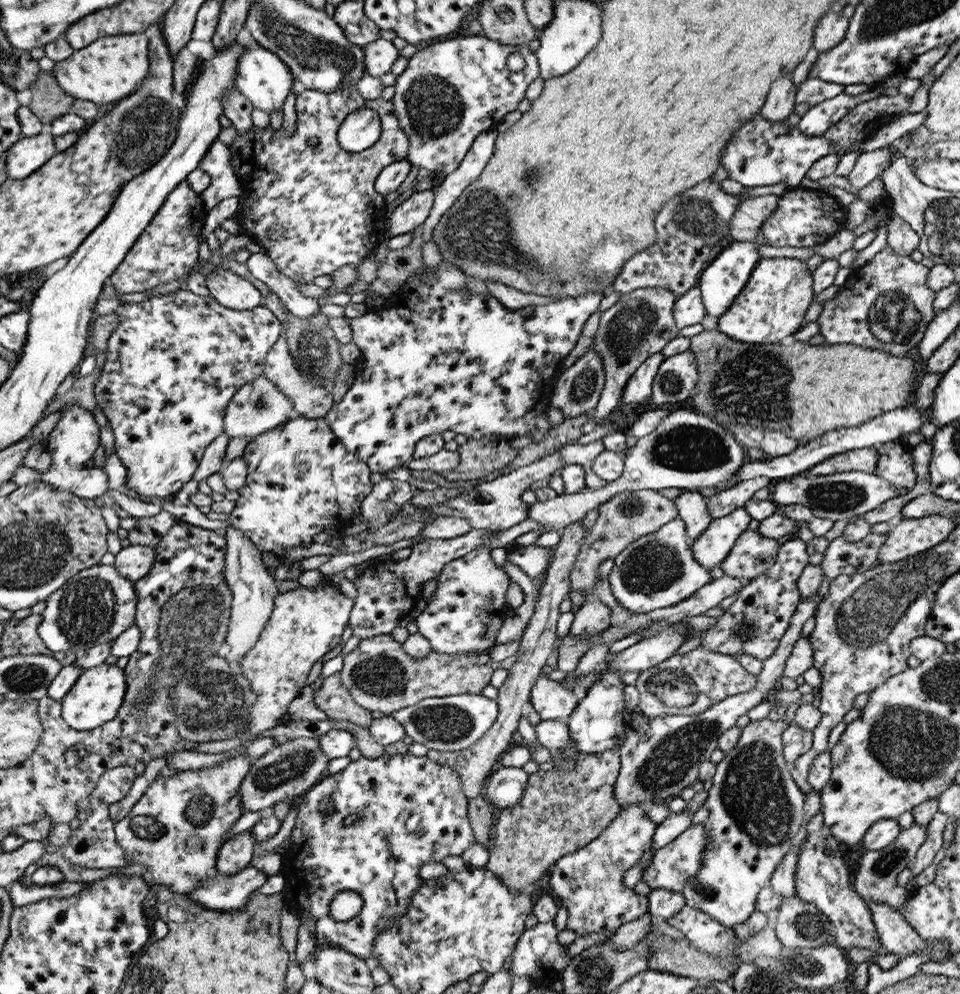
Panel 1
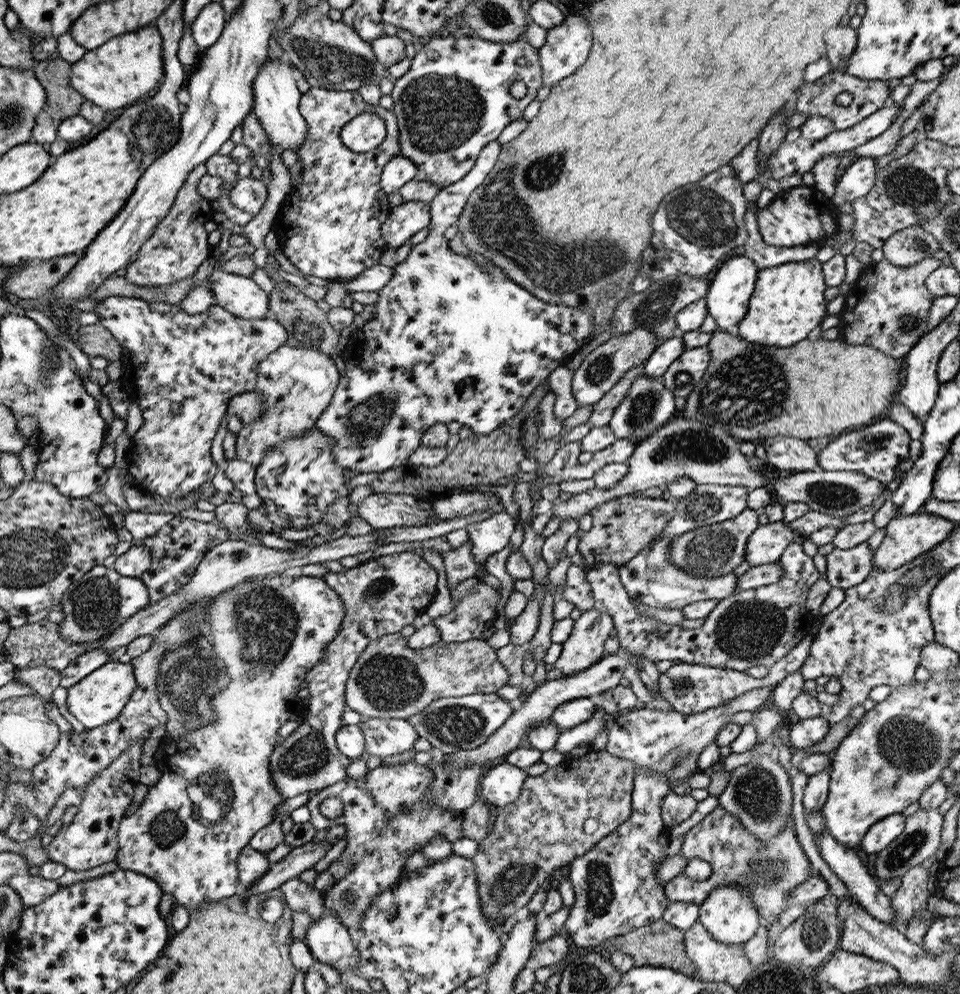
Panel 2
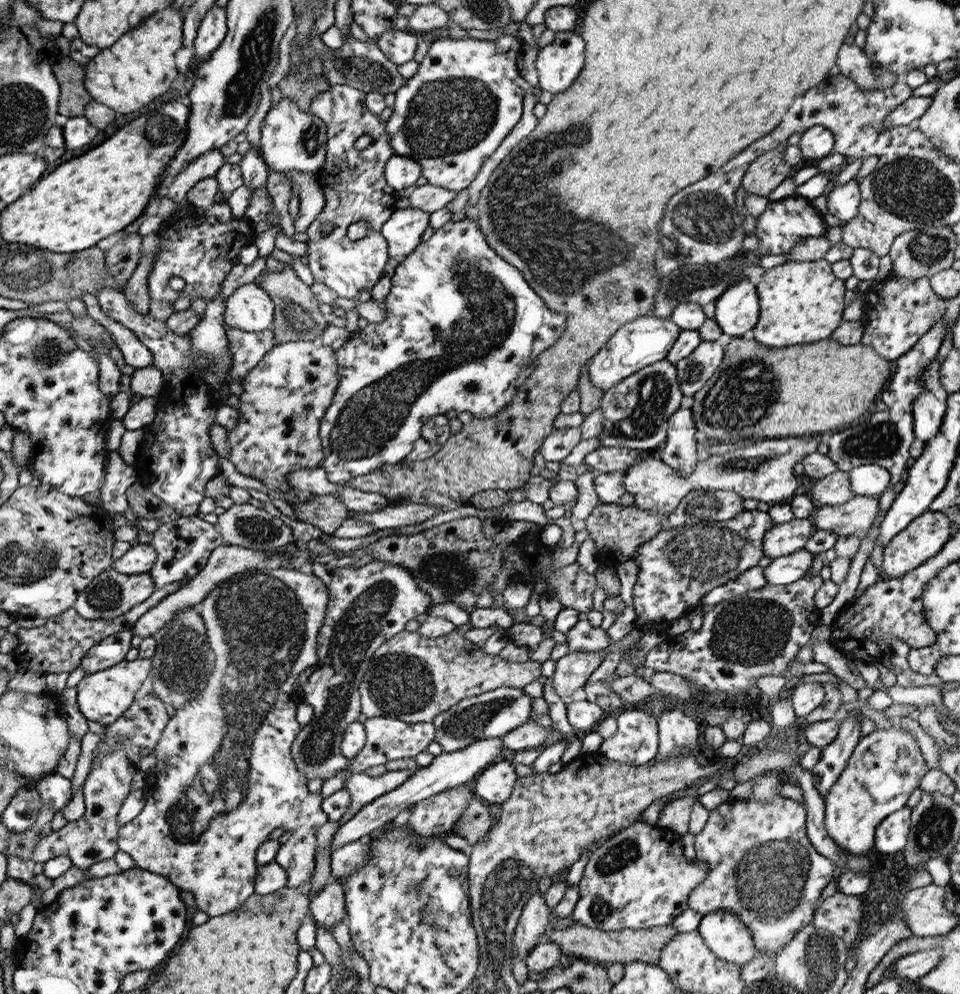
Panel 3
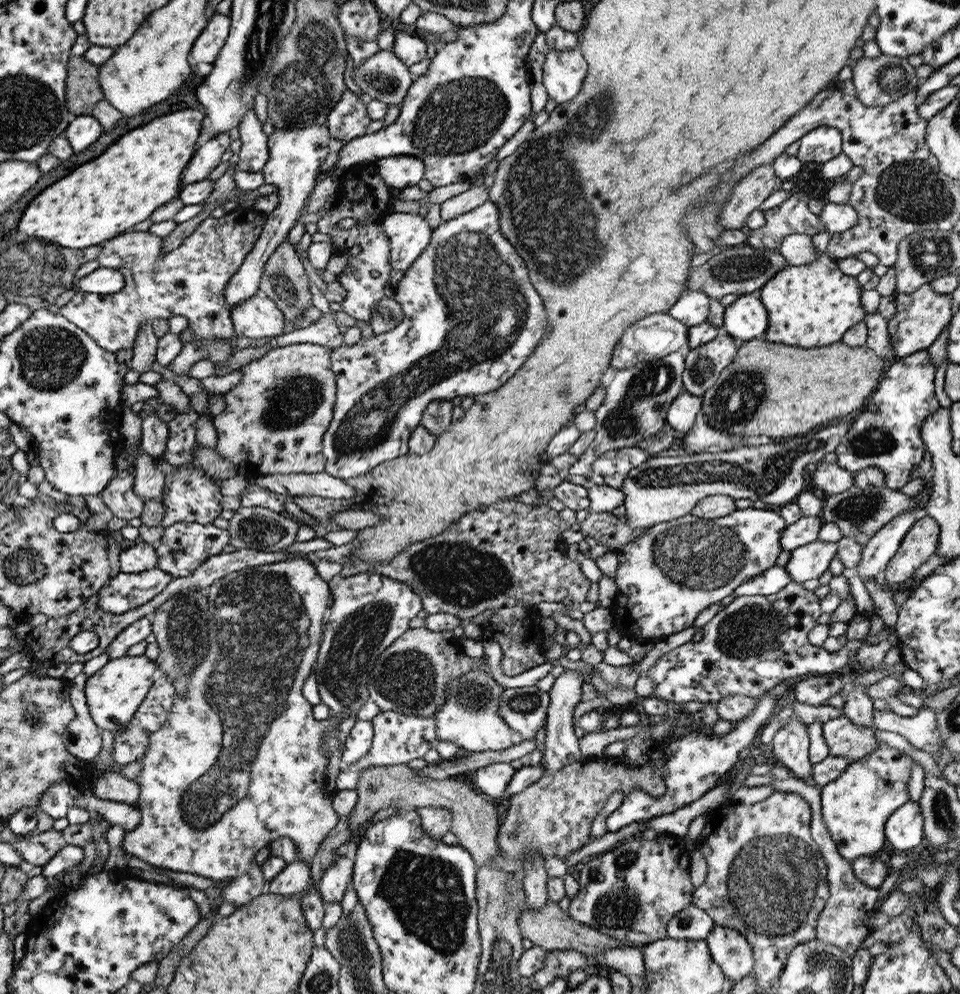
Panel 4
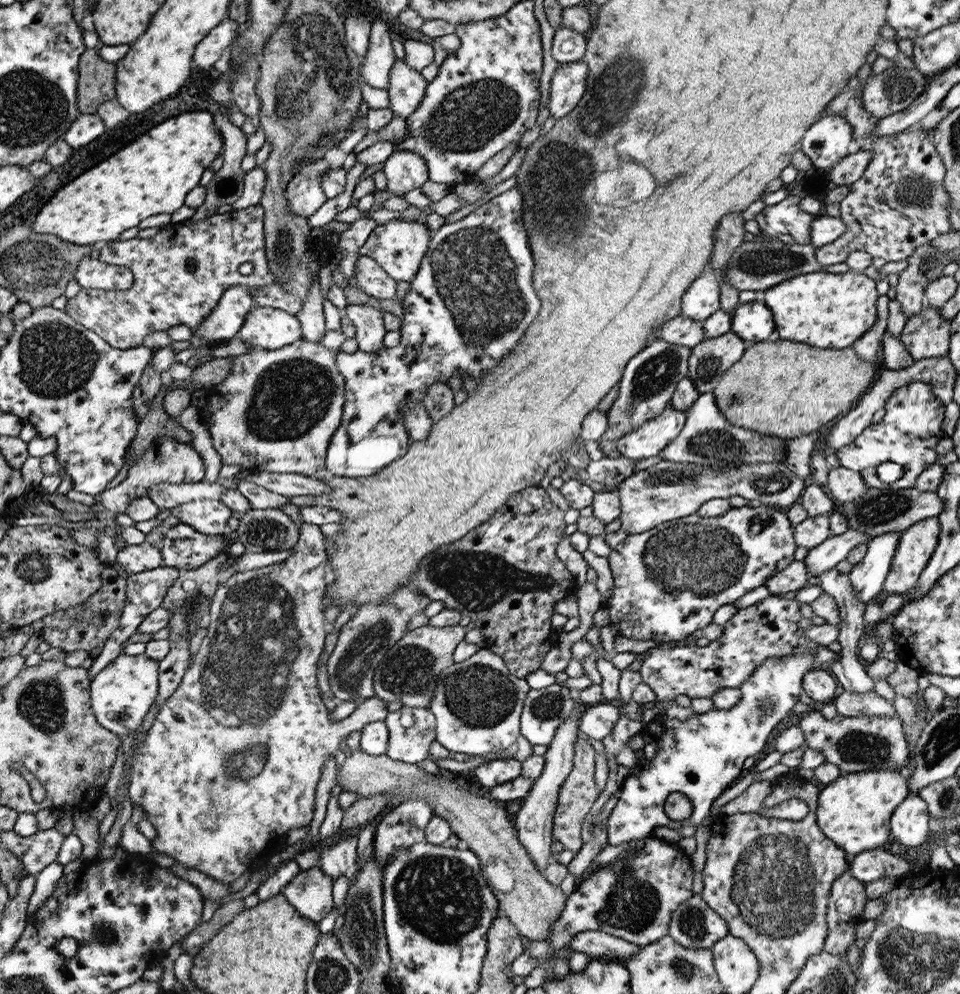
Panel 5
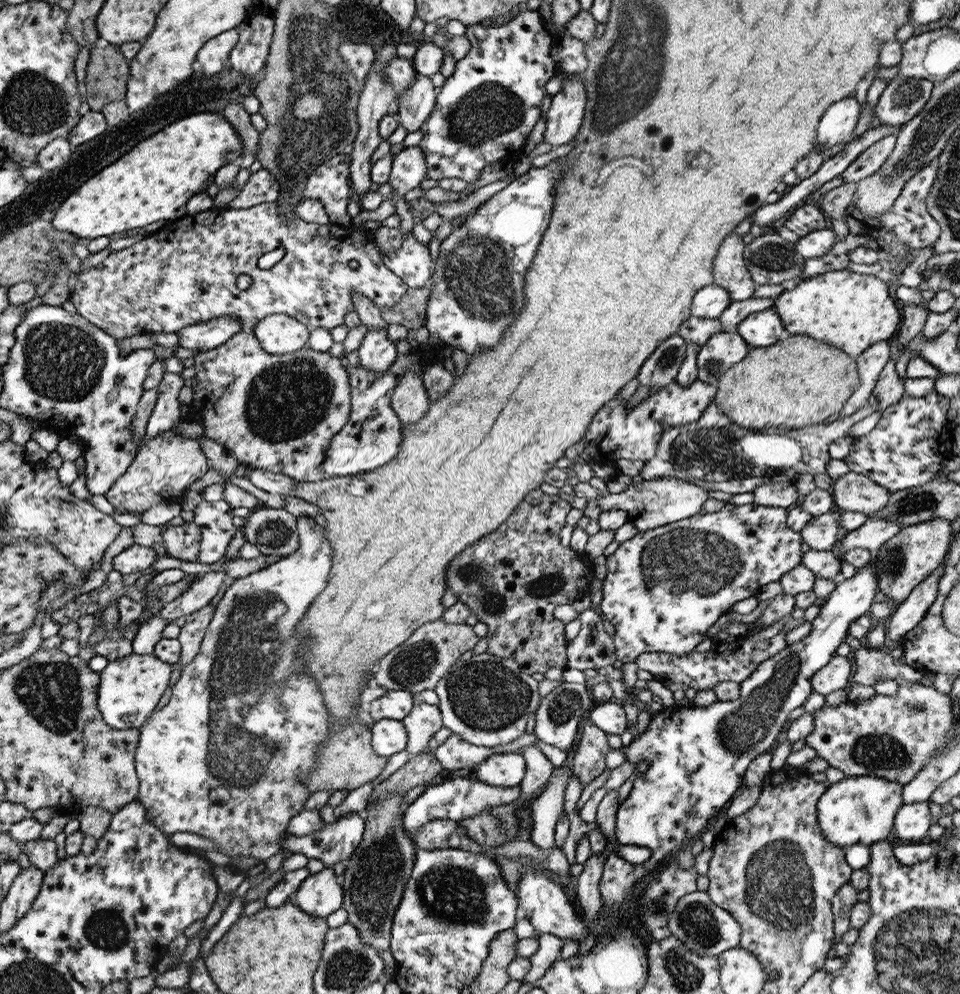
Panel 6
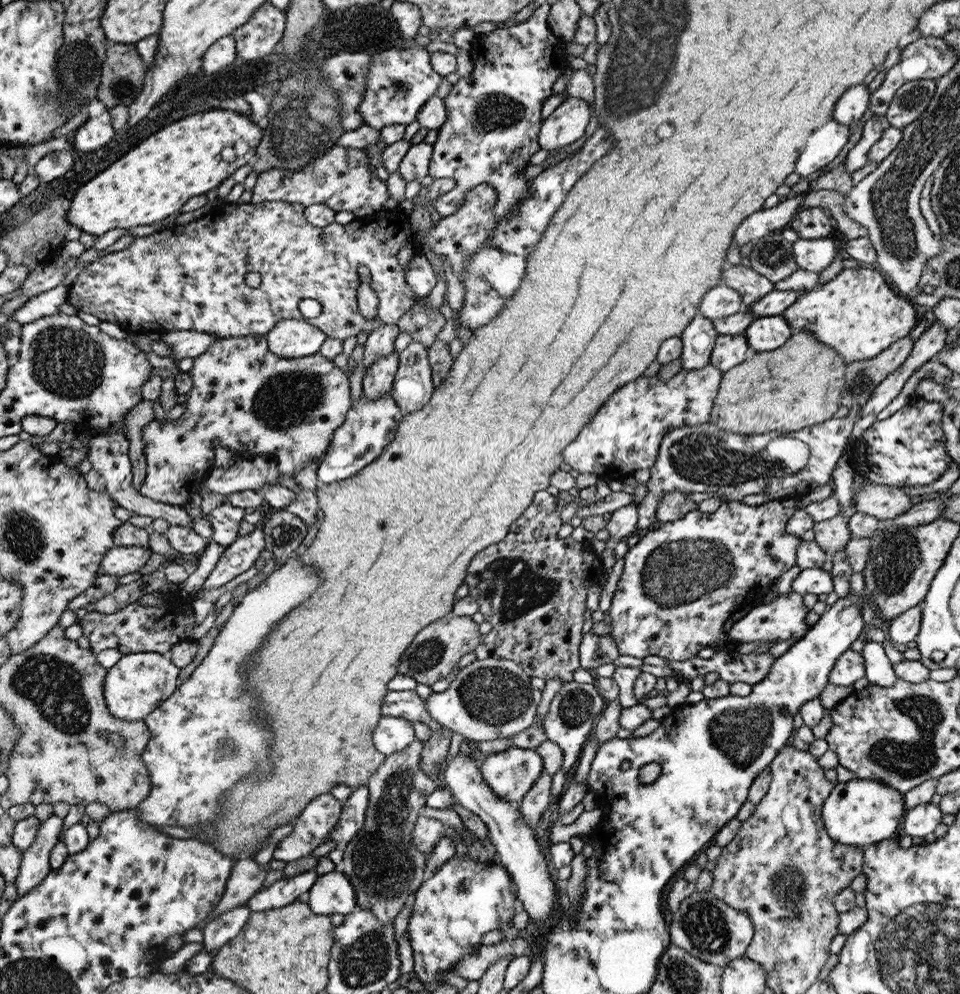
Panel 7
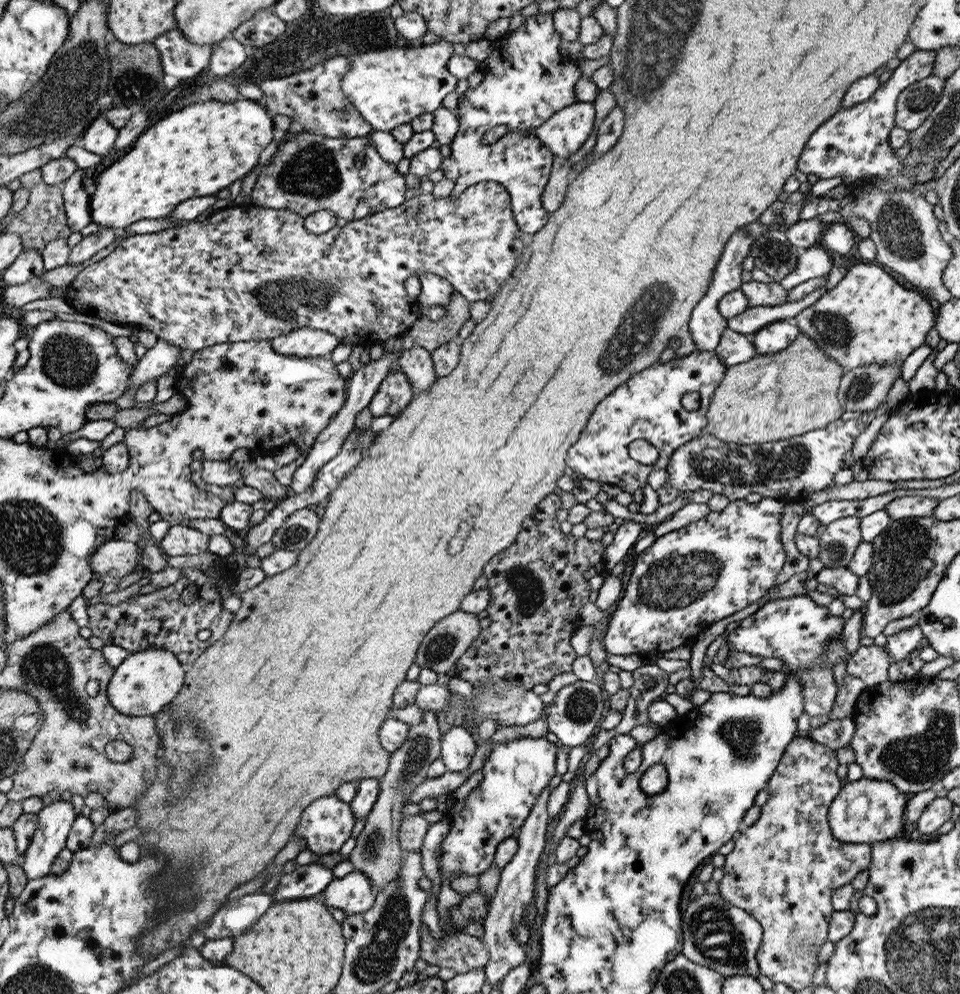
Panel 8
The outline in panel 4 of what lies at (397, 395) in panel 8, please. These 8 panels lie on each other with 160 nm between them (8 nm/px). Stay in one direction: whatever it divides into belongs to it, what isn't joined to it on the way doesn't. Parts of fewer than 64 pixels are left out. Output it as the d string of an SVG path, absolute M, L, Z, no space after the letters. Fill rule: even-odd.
M356 163L346 167L339 179L337 199L332 209L317 222L317 232L332 237L333 255L344 255L354 246L360 246L358 255L348 259L347 267L338 275L337 282L346 289L346 298L338 307L355 318L370 324L372 307L384 298L384 287L388 284L390 270L393 269L388 248L388 237L382 229L383 220L390 206L390 188L384 184L384 179L378 172L376 163ZM342 218L357 220L358 227L352 229L337 229L335 224Z

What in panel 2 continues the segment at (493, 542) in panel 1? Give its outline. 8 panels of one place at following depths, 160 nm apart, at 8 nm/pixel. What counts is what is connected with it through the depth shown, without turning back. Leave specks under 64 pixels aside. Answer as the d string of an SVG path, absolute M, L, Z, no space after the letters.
M414 551L374 557L355 568L345 568L343 572L328 572L324 575L324 580L345 602L347 614L338 635L326 648L327 659L306 675L308 687L303 693L303 704L309 710L309 718L289 738L282 740L270 755L273 784L283 798L289 799L305 792L317 791L350 778L346 770L352 759L340 751L336 739L337 732L342 728L340 716L346 706L345 688L349 671L374 640L394 633L400 634L404 626L412 625L414 618L418 618L435 597L436 578L438 574L434 572L434 568Z

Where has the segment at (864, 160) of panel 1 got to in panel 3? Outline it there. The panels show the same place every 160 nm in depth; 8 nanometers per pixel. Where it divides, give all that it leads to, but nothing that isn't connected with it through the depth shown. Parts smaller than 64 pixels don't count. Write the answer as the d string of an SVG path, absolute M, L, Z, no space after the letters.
M860 177L834 187L828 195L827 206L829 212L837 216L842 222L852 220L859 209L861 201Z

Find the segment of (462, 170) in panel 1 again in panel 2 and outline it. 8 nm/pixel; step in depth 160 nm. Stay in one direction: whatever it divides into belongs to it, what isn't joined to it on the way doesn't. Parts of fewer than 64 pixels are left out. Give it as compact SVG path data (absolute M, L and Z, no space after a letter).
M498 139L492 140L490 144L486 144L470 172L467 172L466 176L458 180L458 182L441 188L440 192L432 199L430 203L430 222L428 224L430 232L428 236L422 242L413 245L408 257L393 268L392 278L378 292L379 297L375 303L376 313L371 320L366 321L363 327L360 327L360 330L358 330L360 338L352 340L352 344L350 344L352 350L348 350L345 354L347 366L341 372L341 382L338 383L331 403L318 417L316 425L325 435L330 435L333 438L335 442L335 459L338 460L338 464L346 469L356 469L359 474L366 474L366 472L380 473L407 463L409 456L421 446L421 438L425 435L424 432L439 422L448 424L456 420L456 422L460 422L460 424L470 428L476 435L490 434L506 420L516 416L522 410L529 396L534 394L539 383L547 380L555 368L564 365L565 361L578 348L580 349L581 345L586 343L585 339L587 337L593 336L595 318L592 311L586 310L582 312L578 307L566 306L564 304L555 305L540 300L537 296L530 294L530 292L514 283L513 280L510 280L503 273L503 270L492 261L486 261L485 258L484 262L488 264L488 267L480 267L476 261L468 259L464 255L458 255L450 251L448 247L449 242L444 237L445 230L456 223L469 196L486 180L488 173L496 164L501 150L502 146L499 144Z

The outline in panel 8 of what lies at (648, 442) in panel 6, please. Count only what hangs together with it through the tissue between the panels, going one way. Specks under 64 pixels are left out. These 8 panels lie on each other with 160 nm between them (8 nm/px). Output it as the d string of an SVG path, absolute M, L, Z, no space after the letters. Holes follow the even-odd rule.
M696 349L686 357L677 357L668 363L657 361L631 376L596 406L578 440L568 450L567 465L573 468L575 477L614 485L628 496L638 490L642 492L650 472L665 468L674 449L704 430L712 395L726 371L727 366L714 351ZM688 392L698 392L699 409L688 411L682 407L680 400ZM638 439L647 440L660 451L656 464L642 464L630 458L629 444Z

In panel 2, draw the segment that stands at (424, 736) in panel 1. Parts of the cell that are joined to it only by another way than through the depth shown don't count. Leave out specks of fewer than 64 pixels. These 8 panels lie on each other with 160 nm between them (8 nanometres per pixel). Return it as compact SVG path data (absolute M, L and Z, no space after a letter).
M474 693L463 697L436 699L424 711L417 712L407 718L416 729L418 736L428 740L436 753L449 755L462 748L476 748L487 741L487 738L498 730L514 712L513 702L498 697L496 693Z

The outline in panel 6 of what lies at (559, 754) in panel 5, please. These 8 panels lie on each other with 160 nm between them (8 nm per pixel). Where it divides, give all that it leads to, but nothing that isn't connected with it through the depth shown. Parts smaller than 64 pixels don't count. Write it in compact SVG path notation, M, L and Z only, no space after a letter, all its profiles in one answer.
M566 766L553 770L552 778L545 782L542 792L529 804L532 816L531 842L542 849L555 847L555 828L564 813L564 791L571 776Z

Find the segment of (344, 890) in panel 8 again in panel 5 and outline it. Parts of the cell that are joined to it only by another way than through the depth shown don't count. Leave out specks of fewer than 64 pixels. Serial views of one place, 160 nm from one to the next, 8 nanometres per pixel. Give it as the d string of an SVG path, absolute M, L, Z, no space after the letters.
M310 867L296 874L284 886L281 893L302 916L319 923L322 918L335 910L334 901L332 901L333 883L334 880L324 874L321 868Z

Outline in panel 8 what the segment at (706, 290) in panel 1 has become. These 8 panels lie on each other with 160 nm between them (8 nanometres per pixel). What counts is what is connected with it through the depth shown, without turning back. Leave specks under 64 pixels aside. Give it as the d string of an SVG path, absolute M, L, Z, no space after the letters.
M786 320L774 321L760 327L753 334L754 348L758 355L774 354L788 348L800 332Z

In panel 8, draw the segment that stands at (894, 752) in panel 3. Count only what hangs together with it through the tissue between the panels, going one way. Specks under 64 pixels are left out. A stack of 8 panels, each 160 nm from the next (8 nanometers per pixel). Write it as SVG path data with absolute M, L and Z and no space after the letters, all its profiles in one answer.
M862 778L845 782L827 812L832 836L850 844L872 844L894 838L904 826L906 794L884 780Z

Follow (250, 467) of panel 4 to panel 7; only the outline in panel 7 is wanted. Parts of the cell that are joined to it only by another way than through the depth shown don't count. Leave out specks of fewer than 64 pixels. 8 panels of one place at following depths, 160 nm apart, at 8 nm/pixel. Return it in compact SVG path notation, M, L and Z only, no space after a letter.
M265 335L219 338L204 354L194 358L193 367L188 373L192 376L193 384L190 391L187 392L186 410L183 415L177 419L176 423L159 424L155 418L143 428L147 471L139 492L143 494L144 498L156 500L160 504L184 506L190 502L194 492L196 473L198 471L210 470L214 467L213 440L218 440L220 446L241 453L245 457L276 456L279 472L293 477L296 476L299 474L299 471L307 467L306 464L321 458L325 454L332 436L334 436L334 430L337 430L338 426L342 426L342 423L344 423L344 418L347 418L348 410L350 410L350 402L352 402L350 388L348 388L348 376L344 374L344 370L336 368L329 357L322 356L319 352L300 358L279 357L276 353L270 352Z

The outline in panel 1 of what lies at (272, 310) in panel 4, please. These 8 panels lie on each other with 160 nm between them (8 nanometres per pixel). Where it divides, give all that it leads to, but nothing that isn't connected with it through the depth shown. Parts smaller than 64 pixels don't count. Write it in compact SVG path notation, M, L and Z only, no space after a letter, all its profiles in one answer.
M218 267L210 271L205 279L210 295L226 308L247 311L264 302L260 291L251 282L230 269Z

